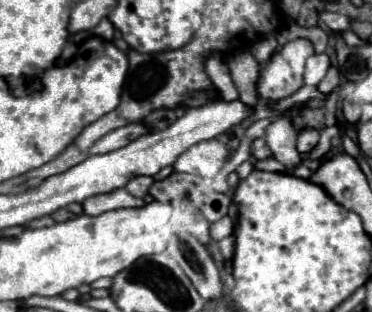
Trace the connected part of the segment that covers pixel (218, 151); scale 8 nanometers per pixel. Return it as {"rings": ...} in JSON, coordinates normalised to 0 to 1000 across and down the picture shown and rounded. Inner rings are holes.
{"rings":[[[548,449],[511,468],[468,519],[473,551],[505,551],[532,564],[581,564],[613,506],[613,481],[586,449]]]}

